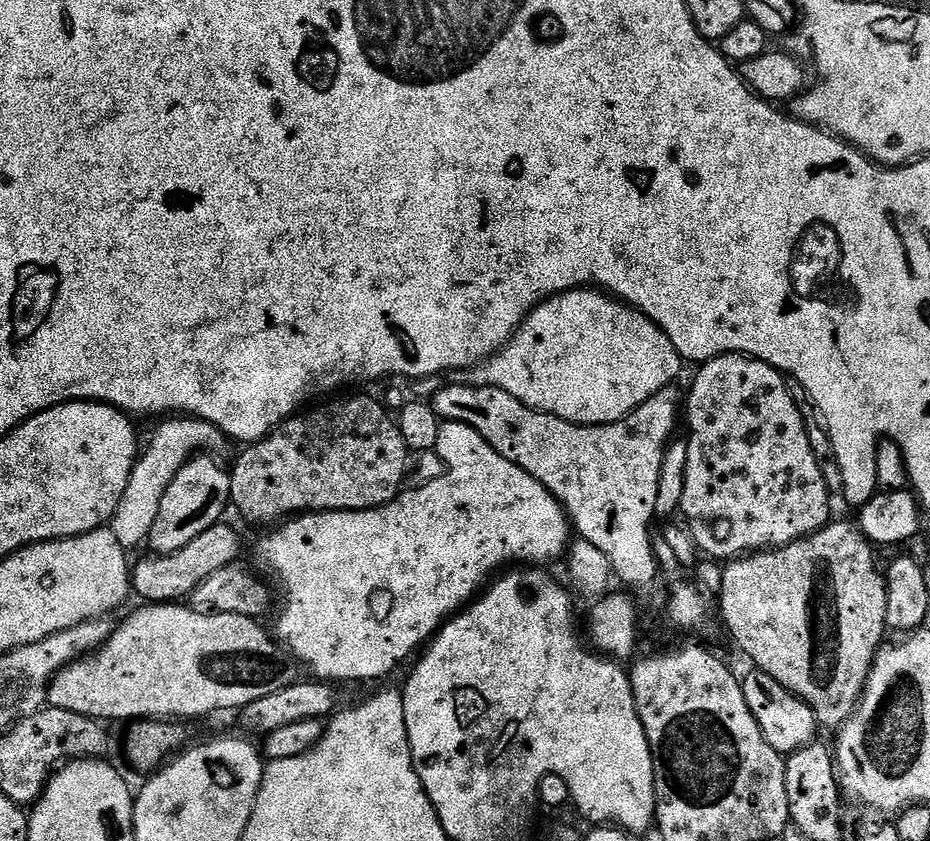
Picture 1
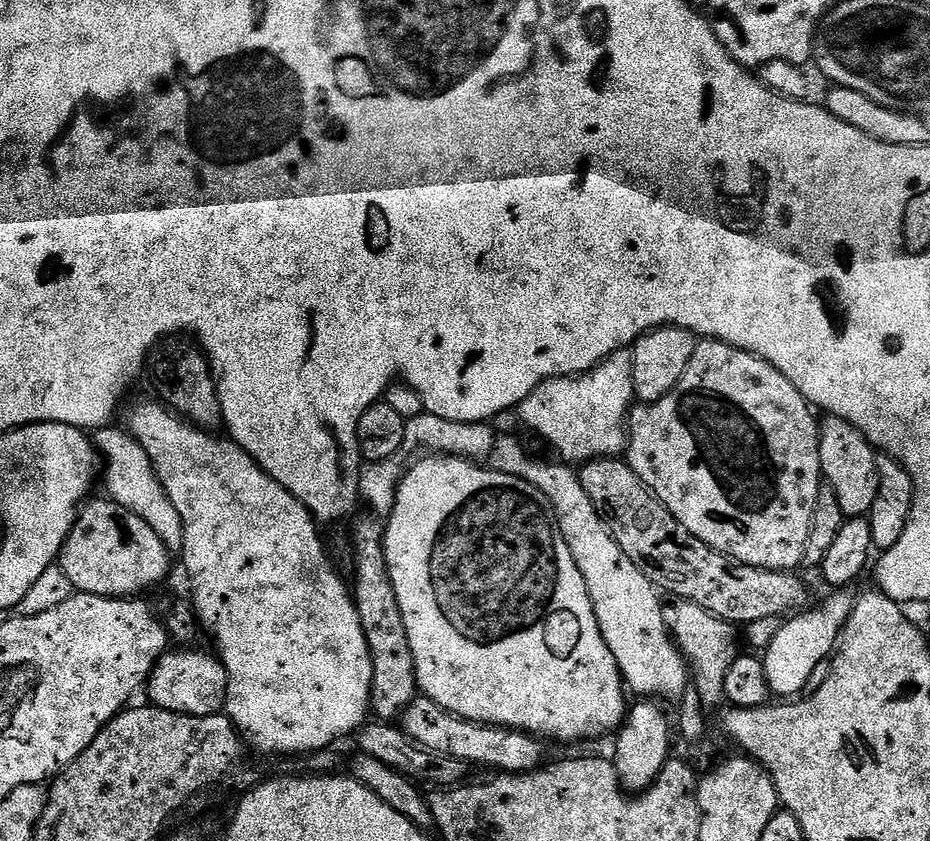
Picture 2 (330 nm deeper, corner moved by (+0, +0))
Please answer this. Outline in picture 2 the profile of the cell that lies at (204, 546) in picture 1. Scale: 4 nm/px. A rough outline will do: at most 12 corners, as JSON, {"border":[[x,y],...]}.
{"border":[[89,499],[58,557],[76,592],[130,598],[162,581],[143,520],[96,522]]}

